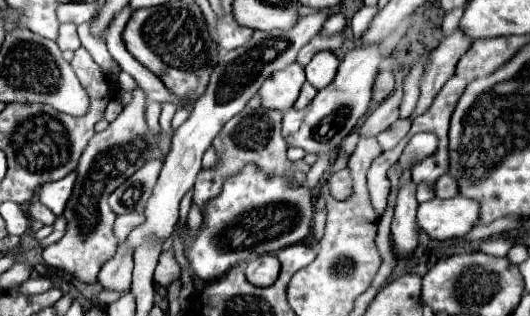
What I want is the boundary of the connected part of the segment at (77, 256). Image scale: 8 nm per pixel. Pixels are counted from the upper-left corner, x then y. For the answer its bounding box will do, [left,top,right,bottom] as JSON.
[42,88,158,284]

